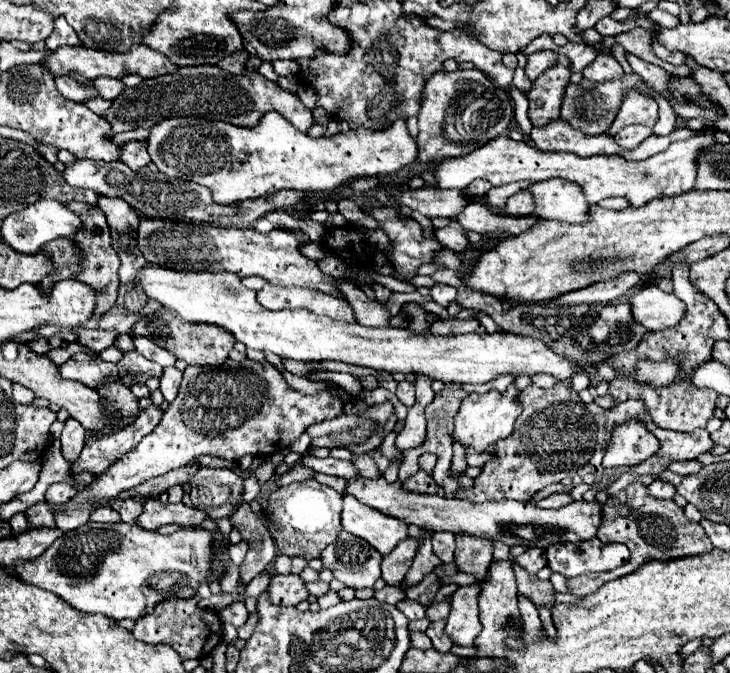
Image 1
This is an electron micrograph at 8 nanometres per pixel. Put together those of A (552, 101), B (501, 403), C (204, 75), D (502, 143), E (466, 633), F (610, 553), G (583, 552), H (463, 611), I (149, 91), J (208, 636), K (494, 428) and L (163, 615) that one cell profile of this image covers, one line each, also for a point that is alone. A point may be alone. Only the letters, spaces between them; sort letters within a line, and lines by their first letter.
A
B K
C I
D
E H
F G
J L

